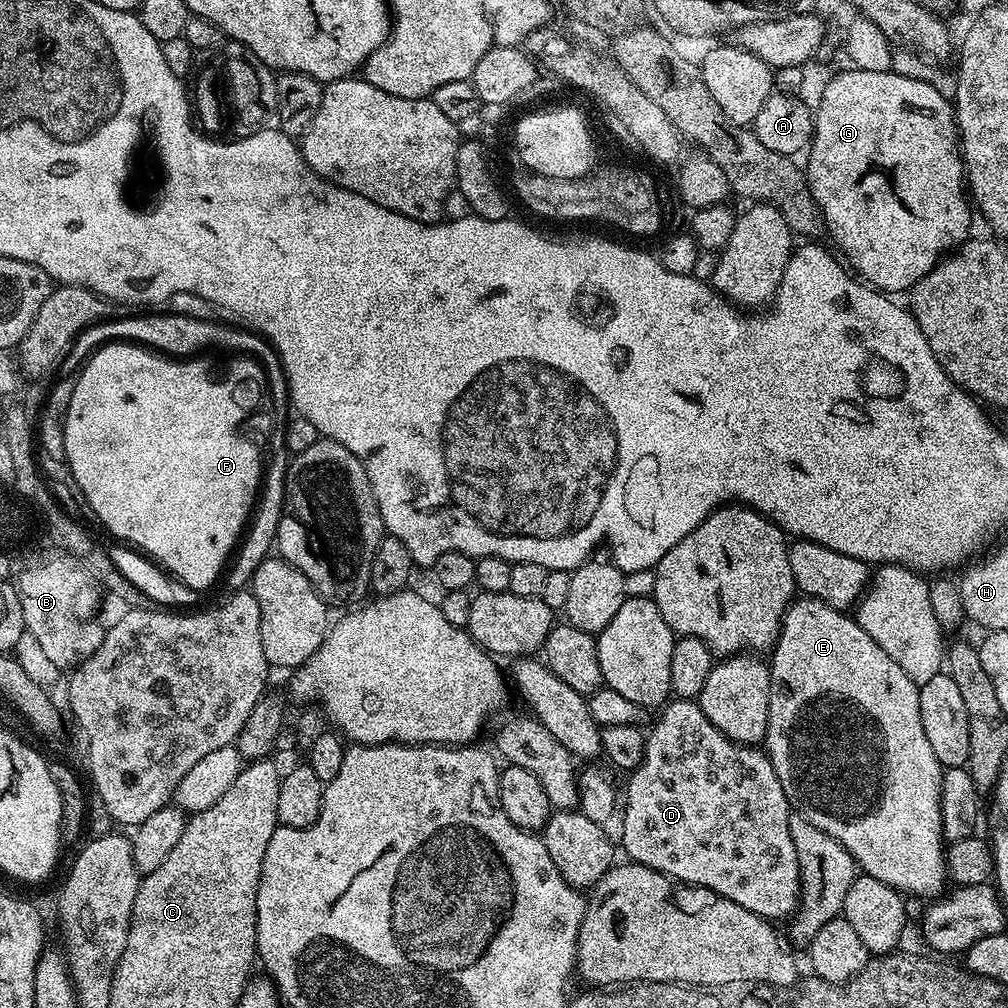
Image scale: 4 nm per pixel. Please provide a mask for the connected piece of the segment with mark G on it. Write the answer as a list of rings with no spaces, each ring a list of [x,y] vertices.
[[[853,66],[848,70],[849,72],[838,73],[821,90],[820,105],[815,105],[812,142],[806,152],[808,188],[812,191],[814,202],[820,208],[820,217],[824,220],[827,235],[832,235],[833,242],[840,247],[839,255],[846,261],[847,267],[861,281],[867,282],[871,287],[885,294],[907,293],[934,265],[940,263],[945,254],[951,253],[969,239],[971,233],[968,232],[972,228],[968,219],[971,218],[973,209],[970,207],[970,196],[966,191],[966,171],[964,158],[960,154],[960,134],[956,131],[954,104],[949,97],[947,100],[935,88],[936,84],[931,80],[904,77],[893,70],[879,73]]]

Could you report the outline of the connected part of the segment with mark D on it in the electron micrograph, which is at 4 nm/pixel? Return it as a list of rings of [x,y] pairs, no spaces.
[[[673,699],[663,705],[660,717],[652,729],[647,729],[644,738],[644,757],[637,768],[631,769],[628,780],[628,801],[623,801],[624,825],[620,828],[618,844],[629,861],[633,864],[645,864],[650,870],[658,870],[662,874],[680,881],[682,884],[693,884],[699,888],[714,890],[714,894],[722,894],[722,898],[730,898],[730,902],[738,902],[738,906],[746,906],[754,914],[763,916],[769,922],[787,921],[795,913],[800,903],[800,867],[798,852],[794,846],[794,838],[790,834],[790,817],[794,809],[786,798],[786,790],[782,790],[782,782],[778,782],[778,774],[774,774],[774,766],[770,762],[767,751],[750,744],[735,744],[706,714],[702,714],[696,700]]]

